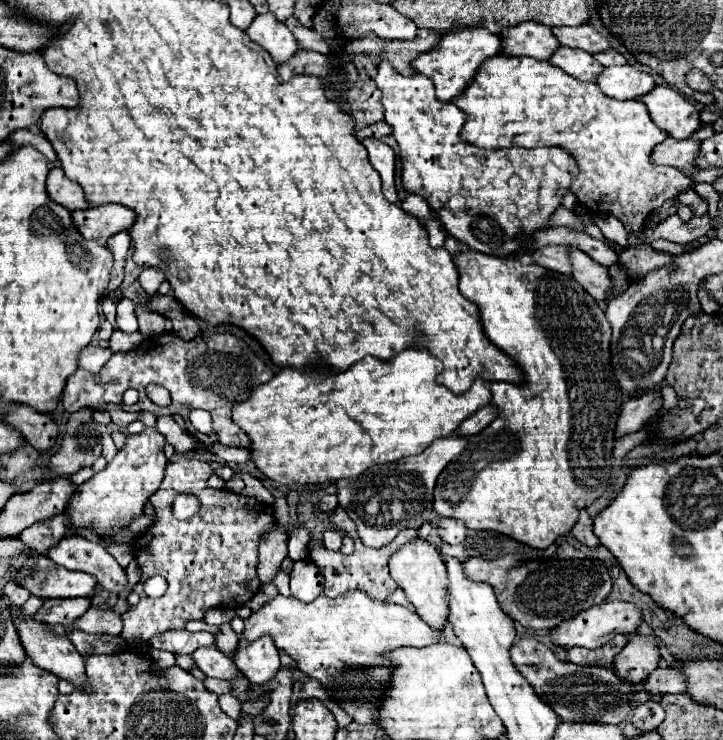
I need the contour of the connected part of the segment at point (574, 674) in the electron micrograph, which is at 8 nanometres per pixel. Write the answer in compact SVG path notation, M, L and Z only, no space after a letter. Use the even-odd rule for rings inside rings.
M522 638L510 648L510 658L518 672L530 682L536 694L562 718L570 722L622 724L630 712L630 686L608 668L576 666L562 662L558 656L536 638Z

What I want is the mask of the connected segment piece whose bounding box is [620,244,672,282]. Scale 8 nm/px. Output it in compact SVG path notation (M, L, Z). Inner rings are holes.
M642 244L642 246L630 246L628 250L622 250L620 266L624 266L626 272L630 274L630 278L636 282L636 280L642 280L646 272L650 272L658 266L670 264L670 258L672 258L672 254L656 252L648 244Z

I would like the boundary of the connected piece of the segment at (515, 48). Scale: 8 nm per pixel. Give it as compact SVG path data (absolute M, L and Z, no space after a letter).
M524 22L514 28L504 28L500 38L500 54L504 56L530 56L536 60L548 60L554 54L554 48L560 46L550 28L538 22Z

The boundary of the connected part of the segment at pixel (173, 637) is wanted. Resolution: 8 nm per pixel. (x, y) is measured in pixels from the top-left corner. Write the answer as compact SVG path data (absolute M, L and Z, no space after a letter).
M170 630L170 632L162 632L154 638L148 640L150 648L156 650L166 650L172 654L192 654L198 646L212 646L214 634L210 632L188 632L188 630Z

